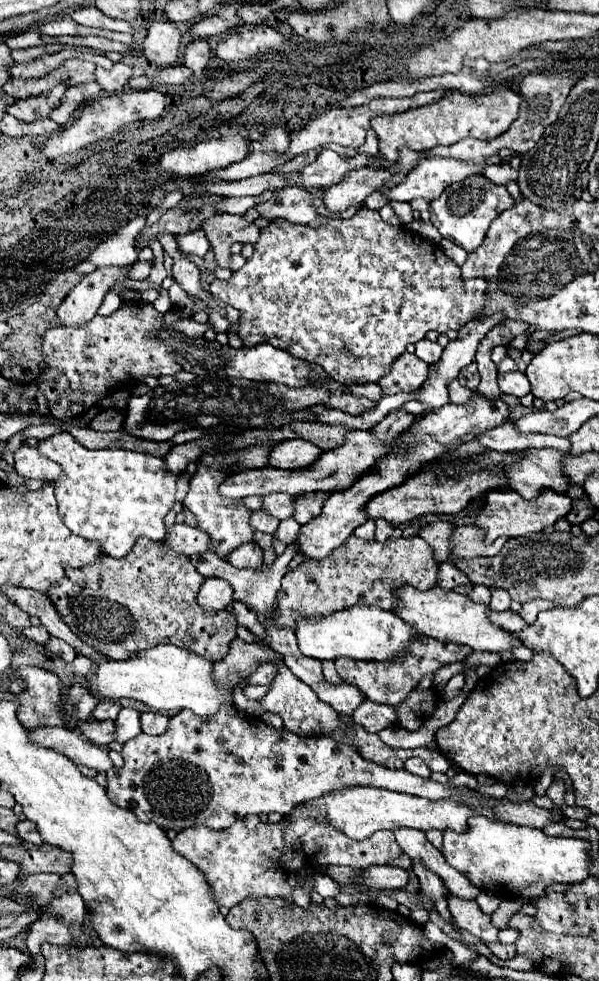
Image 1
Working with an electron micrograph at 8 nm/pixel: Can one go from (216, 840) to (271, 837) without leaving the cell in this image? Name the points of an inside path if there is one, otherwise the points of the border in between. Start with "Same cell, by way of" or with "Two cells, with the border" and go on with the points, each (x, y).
Same cell, by way of (243, 843)

